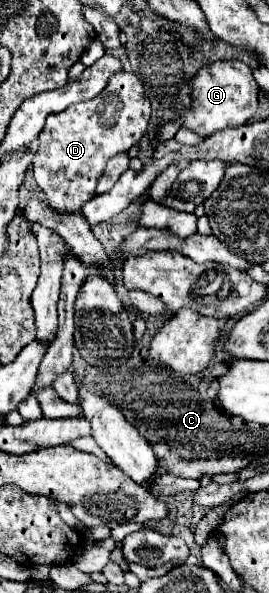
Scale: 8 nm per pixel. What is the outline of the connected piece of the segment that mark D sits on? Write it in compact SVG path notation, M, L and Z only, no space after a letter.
M131 71L111 75L103 95L75 103L63 113L47 117L39 135L39 151L33 161L35 181L57 211L79 211L95 197L95 185L105 163L117 153L127 153L143 137L151 117L151 103L141 81Z

